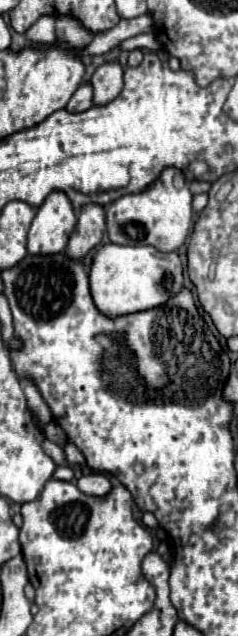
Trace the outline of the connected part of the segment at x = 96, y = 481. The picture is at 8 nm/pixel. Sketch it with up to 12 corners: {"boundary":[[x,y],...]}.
{"boundary":[[89,473],[77,481],[85,495],[103,497],[111,481],[103,473]]}

